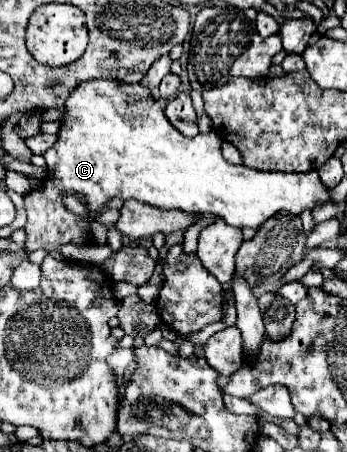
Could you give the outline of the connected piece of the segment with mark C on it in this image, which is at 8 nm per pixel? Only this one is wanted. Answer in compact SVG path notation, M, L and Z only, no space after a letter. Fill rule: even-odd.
M118 78L86 80L82 82L82 86L78 86L78 90L70 92L70 98L66 98L62 108L64 112L58 120L60 122L60 130L56 134L58 138L54 146L44 154L46 166L48 166L44 186L40 192L28 194L26 196L28 202L24 202L26 214L28 214L26 252L38 250L38 248L44 248L46 252L50 252L58 244L66 244L70 240L76 244L84 244L92 238L92 232L84 220L80 218L64 220L68 218L62 198L60 198L64 190L70 194L82 192L88 200L90 214L100 210L110 198L120 198L120 200L136 198L140 202L154 204L158 208L178 208L190 214L196 214L196 212L214 214L238 228L246 228L246 226L258 228L262 226L266 218L278 212L290 212L298 216L304 208L314 208L316 204L328 200L328 188L322 184L316 170L310 170L304 174L286 174L286 172L262 172L262 170L254 170L248 166L234 166L224 160L222 156L224 140L214 130L206 134L198 134L194 138L186 138L170 124L170 120L164 114L162 104L152 98L150 88L142 86L140 82L126 84L126 82L120 82ZM156 156L174 156L176 160L180 160L182 168L170 170L166 168L164 162L162 164L156 162Z

